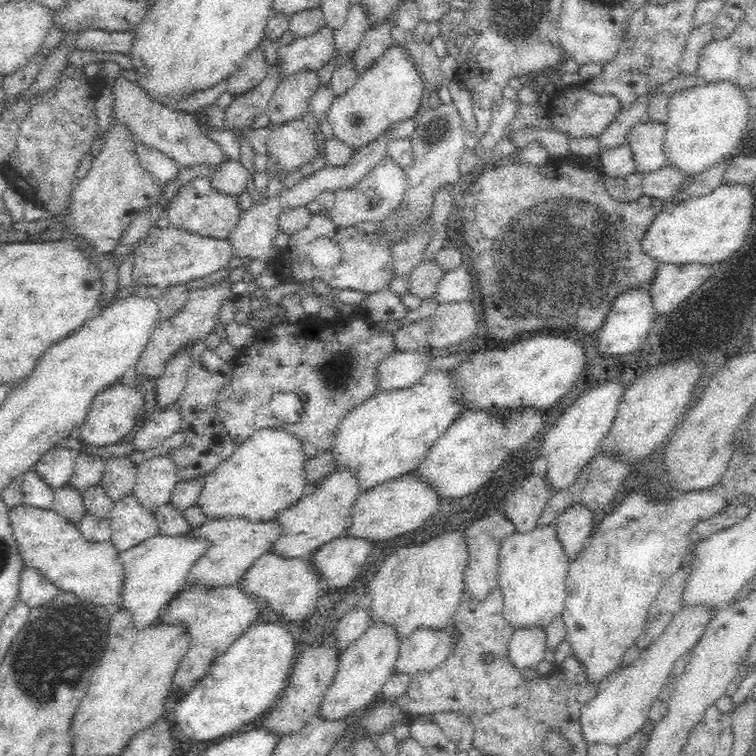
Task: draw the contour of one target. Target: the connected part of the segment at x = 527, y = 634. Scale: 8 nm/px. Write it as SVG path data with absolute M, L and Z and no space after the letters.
M544 625L519 626L510 642L510 659L520 668L536 669L546 654L546 630Z

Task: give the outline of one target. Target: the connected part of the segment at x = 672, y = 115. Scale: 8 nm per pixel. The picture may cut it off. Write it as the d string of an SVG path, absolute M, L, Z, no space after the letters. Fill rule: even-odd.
M731 82L699 83L669 95L661 156L665 166L680 174L696 175L729 158L749 125L749 106L743 89Z

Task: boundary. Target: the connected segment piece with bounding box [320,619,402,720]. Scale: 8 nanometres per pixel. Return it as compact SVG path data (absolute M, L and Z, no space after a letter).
M373 619L371 625L342 651L340 668L324 698L321 714L325 714L329 720L340 720L349 718L355 710L364 709L376 702L382 695L386 681L396 671L401 640L400 629L396 623Z

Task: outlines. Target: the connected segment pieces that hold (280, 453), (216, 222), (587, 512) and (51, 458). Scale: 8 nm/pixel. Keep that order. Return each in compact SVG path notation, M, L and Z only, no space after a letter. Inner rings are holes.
M272 428L258 430L237 445L228 458L222 459L208 474L201 477L202 486L194 505L208 520L244 518L252 523L270 522L280 509L291 505L304 492L307 484L301 475L306 460L303 456L300 443L286 431Z
M200 178L186 184L182 192L176 196L174 203L167 207L167 212L172 225L191 234L214 239L226 239L240 216L235 196L218 194L210 186L208 178Z
M574 501L556 518L558 537L570 559L574 560L587 542L587 538L595 531L597 525L594 516L596 511L590 509L588 504Z
M60 445L53 447L31 466L31 470L40 477L48 489L56 492L68 486L75 465L77 452Z

